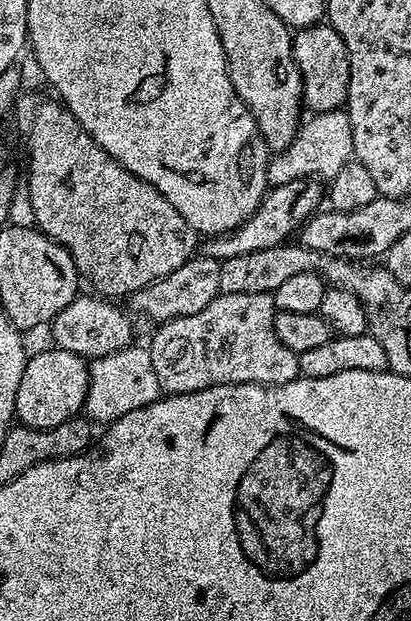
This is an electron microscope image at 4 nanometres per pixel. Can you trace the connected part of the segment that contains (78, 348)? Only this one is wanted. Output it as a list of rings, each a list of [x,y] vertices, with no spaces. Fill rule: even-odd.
[[[86,293],[76,295],[75,300],[65,305],[65,309],[61,309],[61,313],[57,313],[57,317],[49,324],[52,339],[50,342],[56,348],[77,354],[86,361],[109,357],[109,353],[117,353],[132,346],[134,339],[131,338],[135,335],[134,329],[131,328],[132,316],[126,310],[123,312],[113,307],[109,304],[112,302],[106,298],[91,295]]]

